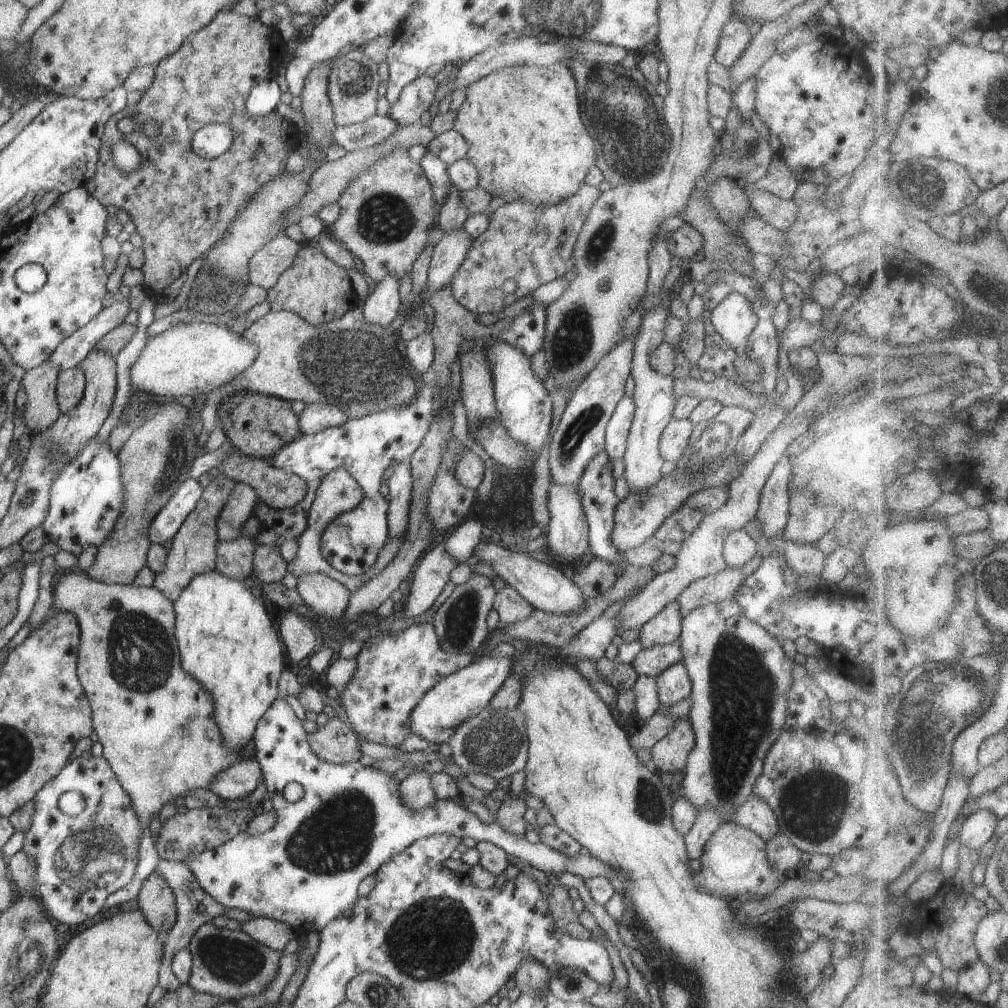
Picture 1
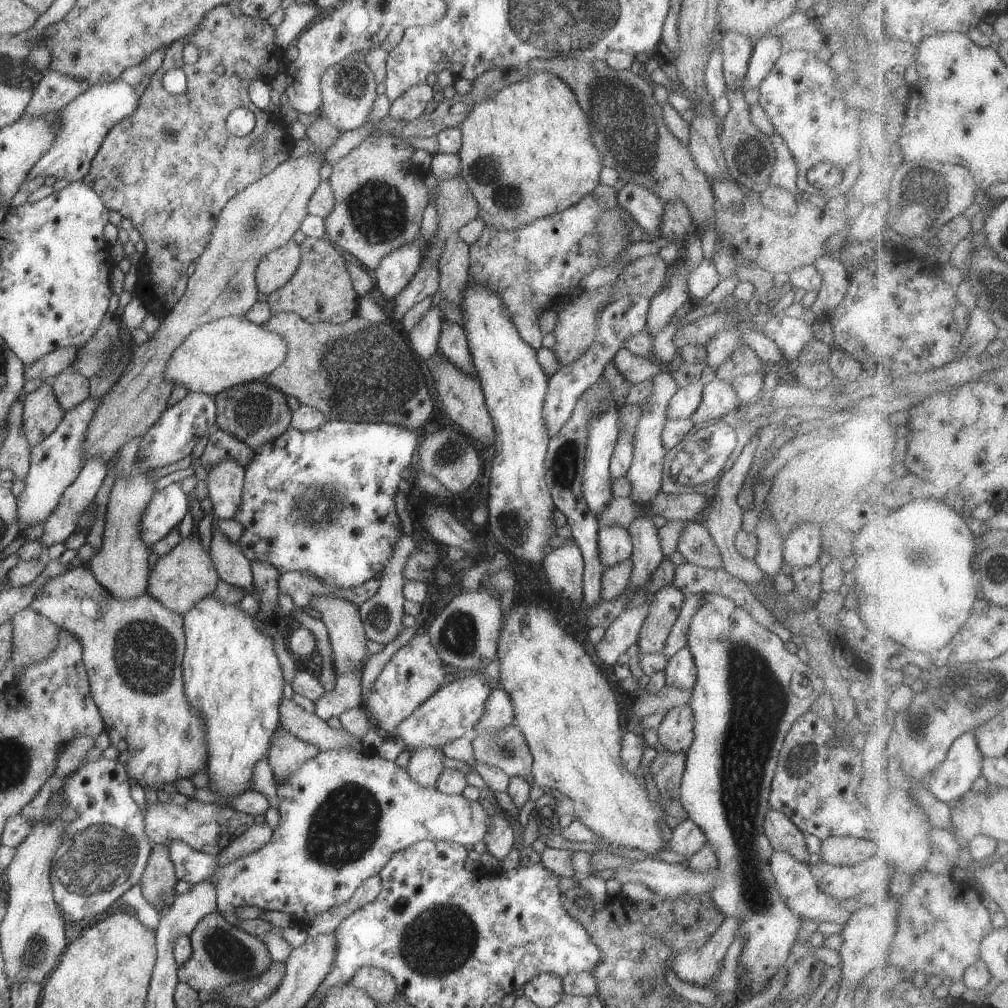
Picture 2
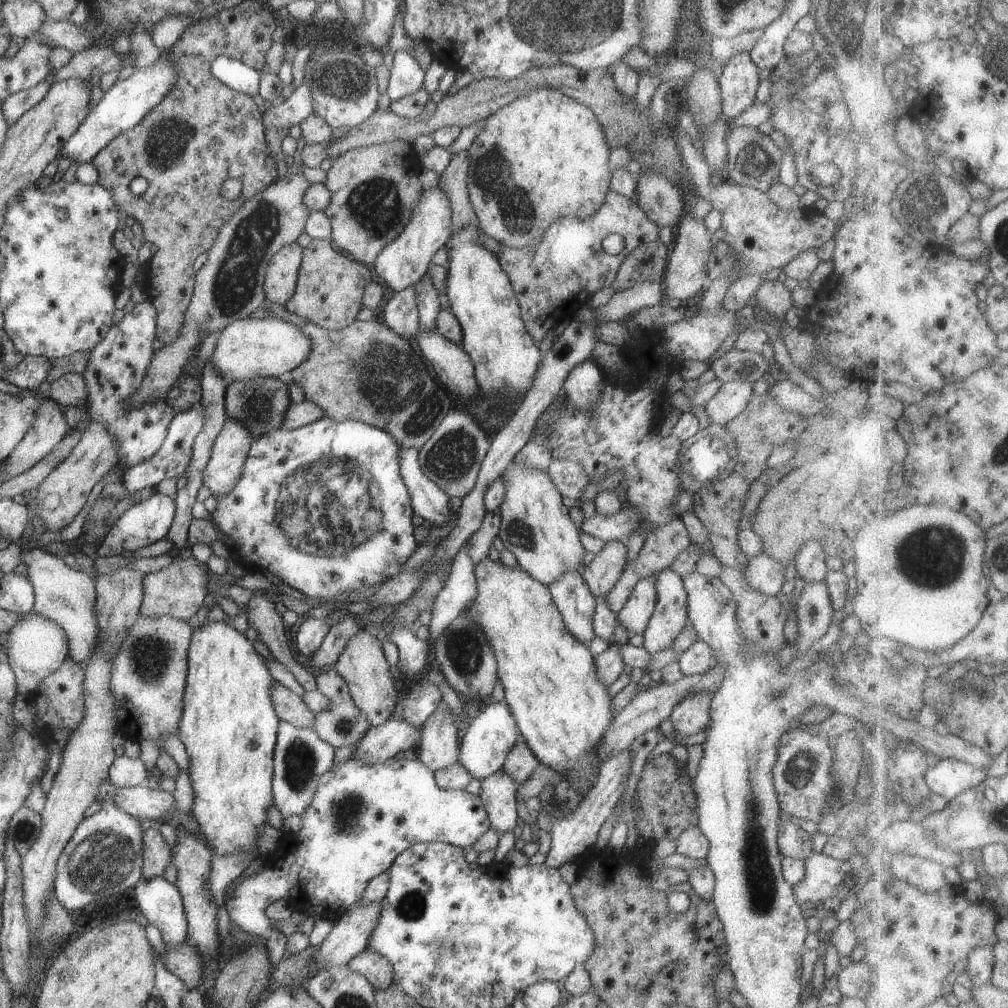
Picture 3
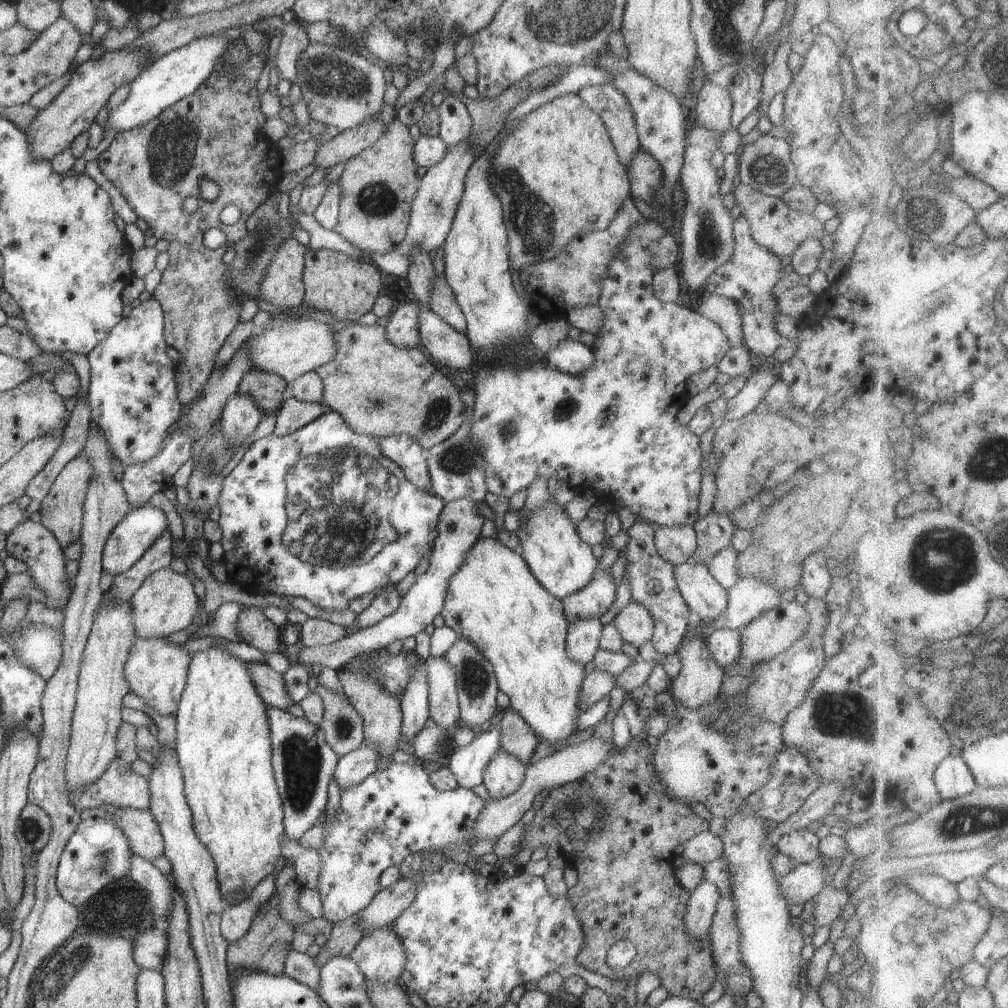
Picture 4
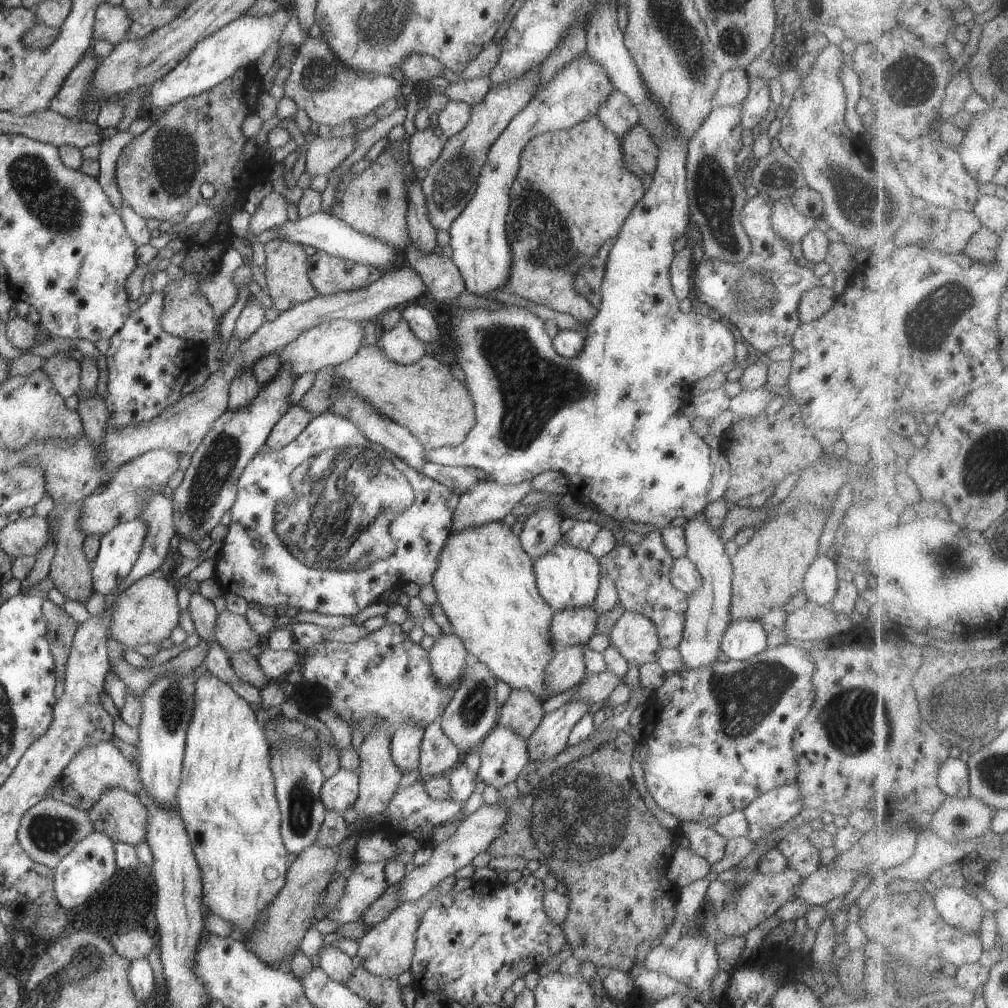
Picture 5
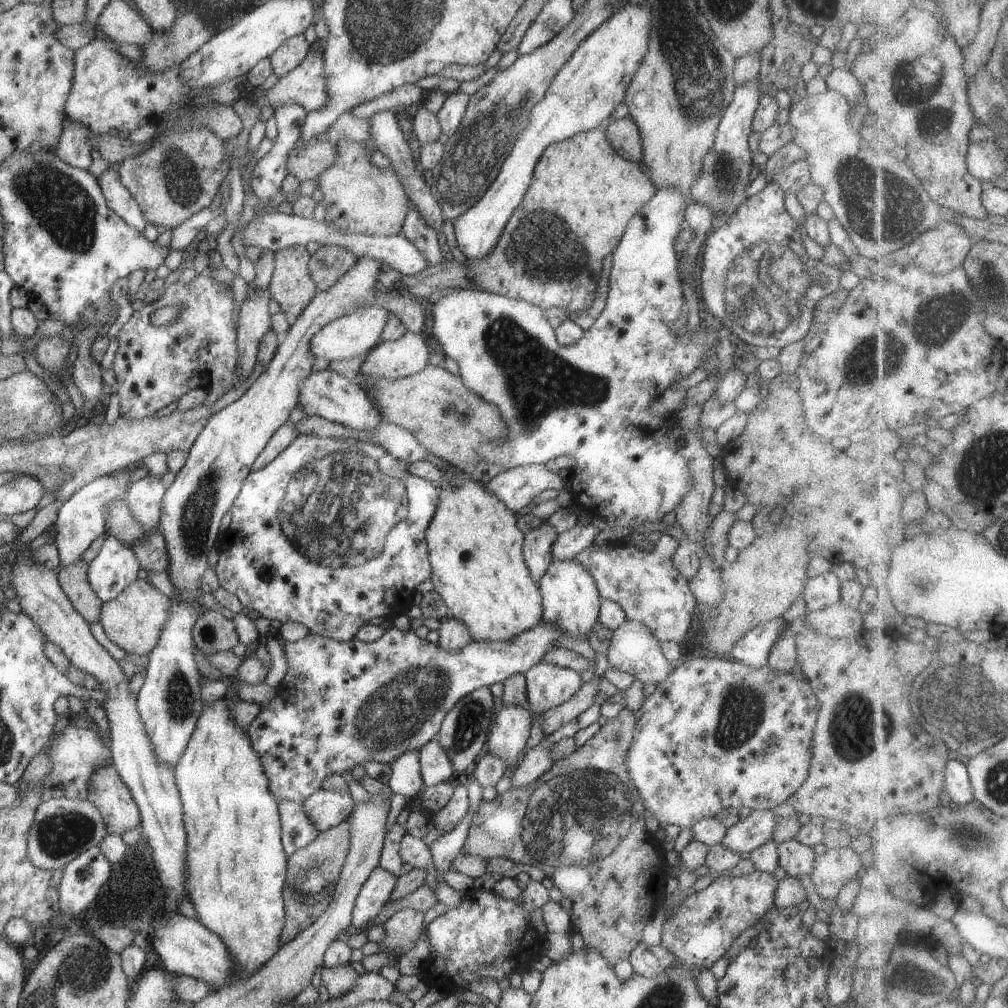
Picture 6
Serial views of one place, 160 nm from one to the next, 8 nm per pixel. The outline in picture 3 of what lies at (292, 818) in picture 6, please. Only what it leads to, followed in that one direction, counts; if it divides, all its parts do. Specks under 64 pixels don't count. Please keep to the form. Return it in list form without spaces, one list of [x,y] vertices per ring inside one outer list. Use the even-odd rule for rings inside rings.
[[[280,721],[273,752],[273,805],[282,813],[284,818],[298,814],[302,816],[311,805],[319,787],[320,777],[332,767],[334,760],[334,747],[324,742],[318,733],[311,728],[298,728],[290,722]]]

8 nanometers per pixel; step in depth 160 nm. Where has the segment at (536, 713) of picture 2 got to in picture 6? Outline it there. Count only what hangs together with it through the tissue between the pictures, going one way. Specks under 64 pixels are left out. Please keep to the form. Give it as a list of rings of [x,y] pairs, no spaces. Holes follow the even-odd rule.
[[[444,470],[445,475],[437,482],[439,508],[436,507],[427,528],[426,542],[431,564],[431,579],[451,616],[464,623],[477,641],[509,641],[521,632],[542,622],[542,593],[532,580],[523,557],[525,534],[518,528],[516,515],[485,483],[468,473]]]

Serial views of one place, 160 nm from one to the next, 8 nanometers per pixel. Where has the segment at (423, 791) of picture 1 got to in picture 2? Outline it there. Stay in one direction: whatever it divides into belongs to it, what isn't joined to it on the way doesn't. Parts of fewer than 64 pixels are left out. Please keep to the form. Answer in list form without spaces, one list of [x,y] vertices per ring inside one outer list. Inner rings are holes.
[[[416,747],[406,768],[409,775],[423,787],[434,787],[440,773],[445,769],[443,747]]]

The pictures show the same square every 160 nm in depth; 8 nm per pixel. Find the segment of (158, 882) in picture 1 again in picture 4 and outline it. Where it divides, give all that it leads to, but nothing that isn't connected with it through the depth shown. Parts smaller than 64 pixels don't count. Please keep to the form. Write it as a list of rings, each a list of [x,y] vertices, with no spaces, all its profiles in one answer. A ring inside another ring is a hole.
[[[100,806],[96,809],[83,809],[81,820],[86,818],[108,818],[128,836],[133,855],[152,862],[164,854],[165,845],[160,828],[149,810],[136,808],[116,808]]]

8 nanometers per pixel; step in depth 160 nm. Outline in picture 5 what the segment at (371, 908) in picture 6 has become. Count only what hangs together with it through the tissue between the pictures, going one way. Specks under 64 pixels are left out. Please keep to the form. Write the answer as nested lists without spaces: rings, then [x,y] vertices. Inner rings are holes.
[[[360,863],[347,878],[344,896],[326,914],[331,920],[351,923],[361,918],[364,911],[378,900],[389,885],[384,872],[386,863]]]

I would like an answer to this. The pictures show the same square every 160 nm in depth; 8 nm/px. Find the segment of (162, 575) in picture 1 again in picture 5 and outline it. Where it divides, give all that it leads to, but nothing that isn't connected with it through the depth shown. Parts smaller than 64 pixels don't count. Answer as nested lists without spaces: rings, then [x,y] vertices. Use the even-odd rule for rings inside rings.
[[[160,574],[146,575],[126,587],[111,608],[109,634],[124,648],[136,650],[141,644],[160,644],[176,628],[180,610],[176,599],[178,588],[169,584]]]

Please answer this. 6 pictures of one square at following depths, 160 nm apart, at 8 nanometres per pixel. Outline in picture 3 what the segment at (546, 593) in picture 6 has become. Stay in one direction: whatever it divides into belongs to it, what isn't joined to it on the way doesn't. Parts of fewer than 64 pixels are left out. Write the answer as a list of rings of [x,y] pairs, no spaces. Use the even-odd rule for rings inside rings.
[[[518,463],[508,467],[504,474],[505,501],[501,504],[501,525],[498,531],[504,546],[516,556],[517,564],[523,571],[528,573],[534,580],[544,583],[546,586],[560,580],[566,571],[579,571],[586,550],[580,541],[578,525],[570,519],[569,508],[562,503],[563,496],[554,486],[552,479],[546,471],[538,469],[525,469]]]

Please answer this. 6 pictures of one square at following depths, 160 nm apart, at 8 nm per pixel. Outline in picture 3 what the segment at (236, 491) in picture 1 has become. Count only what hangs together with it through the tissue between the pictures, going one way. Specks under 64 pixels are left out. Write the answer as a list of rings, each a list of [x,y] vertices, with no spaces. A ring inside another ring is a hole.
[[[226,419],[203,472],[203,483],[214,497],[229,493],[236,486],[254,439],[252,432],[238,419]]]

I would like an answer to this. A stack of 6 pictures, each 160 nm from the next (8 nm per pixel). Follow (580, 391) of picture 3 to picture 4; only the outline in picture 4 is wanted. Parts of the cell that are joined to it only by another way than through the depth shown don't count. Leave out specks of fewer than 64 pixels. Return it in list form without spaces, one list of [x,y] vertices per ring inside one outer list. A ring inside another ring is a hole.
[[[562,340],[546,354],[548,364],[566,374],[580,376],[594,364],[593,351],[579,340]]]

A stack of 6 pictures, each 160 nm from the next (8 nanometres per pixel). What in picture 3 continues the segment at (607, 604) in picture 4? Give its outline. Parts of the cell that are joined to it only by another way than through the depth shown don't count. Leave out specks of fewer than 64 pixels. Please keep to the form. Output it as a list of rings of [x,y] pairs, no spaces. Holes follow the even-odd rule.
[[[620,540],[607,541],[605,548],[596,553],[595,558],[588,564],[582,567],[582,578],[588,585],[588,590],[596,597],[606,597],[607,594],[616,586],[617,580],[620,580],[621,574],[626,565],[627,547]]]

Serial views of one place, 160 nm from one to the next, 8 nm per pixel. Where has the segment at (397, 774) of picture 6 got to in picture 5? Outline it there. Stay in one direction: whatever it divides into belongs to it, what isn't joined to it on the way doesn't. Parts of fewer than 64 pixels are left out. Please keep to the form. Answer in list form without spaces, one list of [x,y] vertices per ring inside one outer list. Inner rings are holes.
[[[400,725],[391,738],[391,757],[402,774],[419,770],[419,756],[424,729],[418,725]]]

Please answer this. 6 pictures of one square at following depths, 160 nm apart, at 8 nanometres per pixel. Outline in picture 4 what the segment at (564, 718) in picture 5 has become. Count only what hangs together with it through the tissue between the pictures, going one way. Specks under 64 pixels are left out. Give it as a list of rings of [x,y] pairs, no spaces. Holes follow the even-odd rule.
[[[594,668],[582,682],[582,692],[580,692],[580,710],[586,712],[592,708],[596,702],[606,698],[610,692],[616,688],[616,675],[604,670]]]

